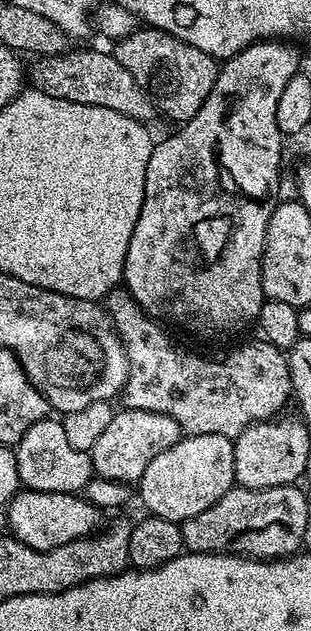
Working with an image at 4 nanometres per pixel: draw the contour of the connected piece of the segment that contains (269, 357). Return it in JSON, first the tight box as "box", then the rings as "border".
{"box":[107,291,293,437],"border":[[[110,291],[107,310],[129,358],[129,376],[119,396],[125,407],[169,415],[185,435],[219,433],[236,437],[252,423],[280,416],[291,403],[293,382],[289,380],[289,361],[282,348],[256,341],[235,348],[221,360],[204,359],[176,347],[160,327],[162,324],[145,312],[128,291]]]}

